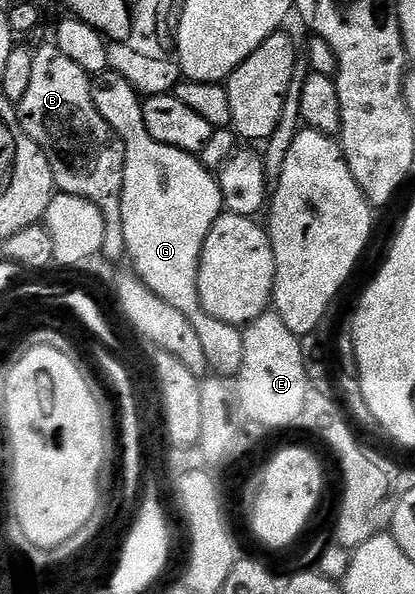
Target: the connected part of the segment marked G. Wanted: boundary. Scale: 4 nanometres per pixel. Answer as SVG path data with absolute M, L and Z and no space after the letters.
M106 70L96 75L92 81L92 90L98 112L110 124L125 148L125 180L122 181L122 232L125 236L128 259L131 258L133 262L132 269L155 295L161 296L167 304L177 308L186 316L189 324L193 325L197 336L200 337L208 369L216 377L234 379L238 377L244 364L243 333L238 327L225 324L224 321L217 320L216 317L203 312L199 296L200 254L212 224L219 218L224 207L219 181L196 155L153 140L153 136L150 136L145 125L142 97L119 73Z

